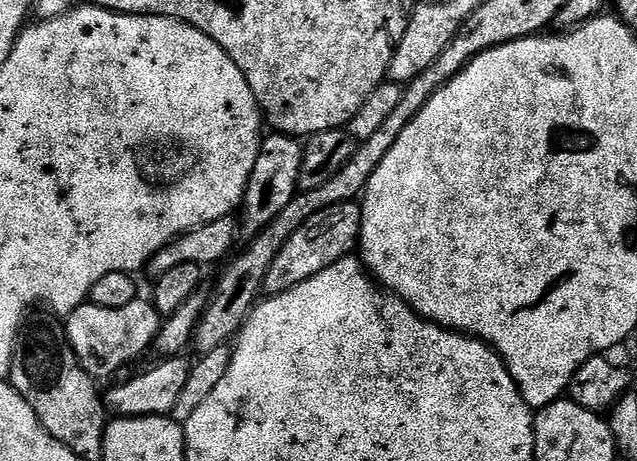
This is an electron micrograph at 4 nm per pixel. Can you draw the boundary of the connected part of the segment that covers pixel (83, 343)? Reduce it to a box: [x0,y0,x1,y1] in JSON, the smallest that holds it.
[64,297,163,381]

